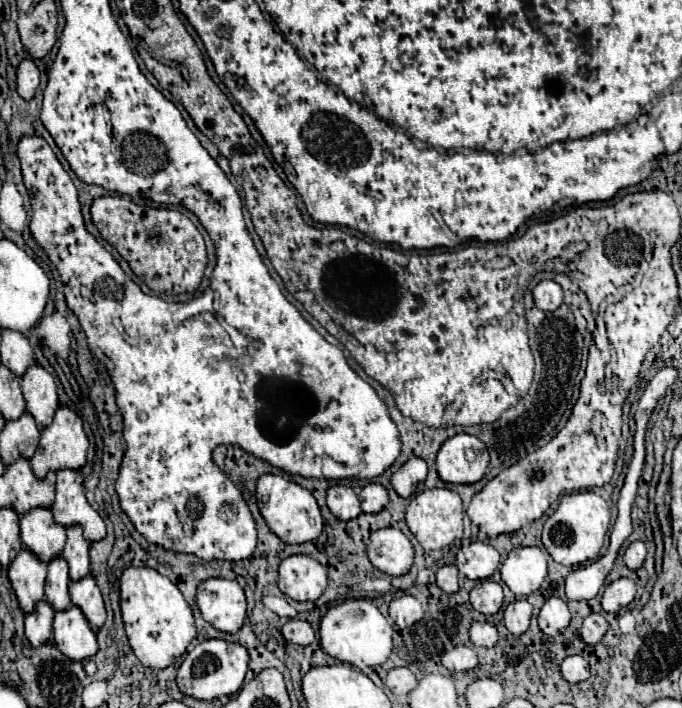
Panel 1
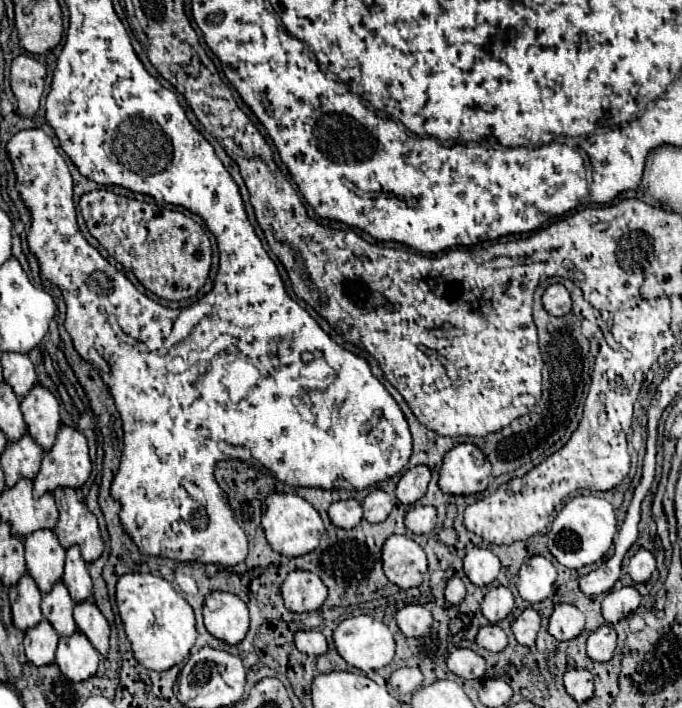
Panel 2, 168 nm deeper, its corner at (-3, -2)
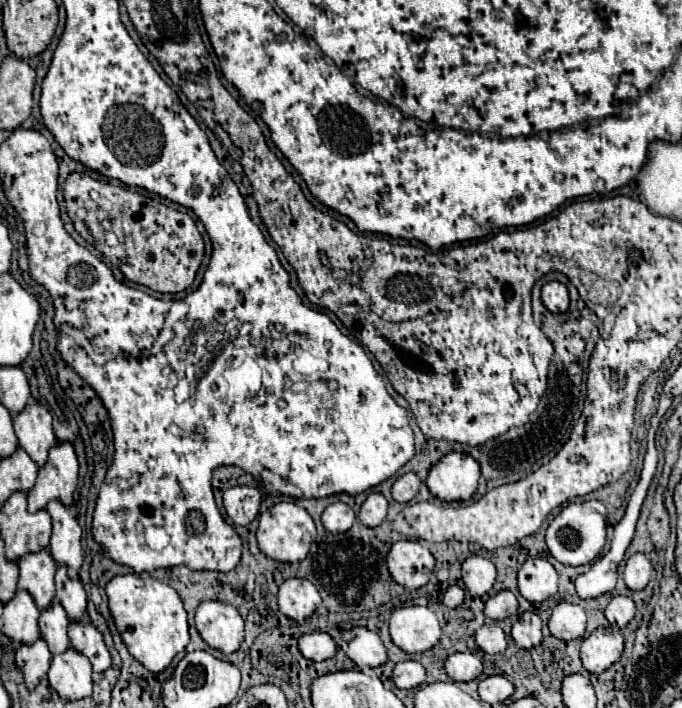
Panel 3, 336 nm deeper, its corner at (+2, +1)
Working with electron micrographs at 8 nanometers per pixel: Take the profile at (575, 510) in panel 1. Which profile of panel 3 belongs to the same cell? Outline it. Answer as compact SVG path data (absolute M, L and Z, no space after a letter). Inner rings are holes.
M582 501L582 503L568 503L548 525L546 529L546 545L548 551L552 553L554 559L558 559L564 565L584 565L584 563L592 563L604 543L606 543L606 507L600 501Z

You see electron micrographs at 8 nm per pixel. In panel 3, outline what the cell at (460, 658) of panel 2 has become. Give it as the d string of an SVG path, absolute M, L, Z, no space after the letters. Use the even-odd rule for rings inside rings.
M470 651L454 653L446 657L444 669L454 681L472 681L482 673L482 661Z

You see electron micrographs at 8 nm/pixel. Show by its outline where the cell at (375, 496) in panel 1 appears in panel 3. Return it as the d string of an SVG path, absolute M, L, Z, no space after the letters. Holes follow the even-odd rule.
M370 493L366 497L366 501L362 503L360 507L360 513L358 513L358 519L366 525L366 527L376 527L384 521L386 517L386 511L388 511L388 501L382 493Z

